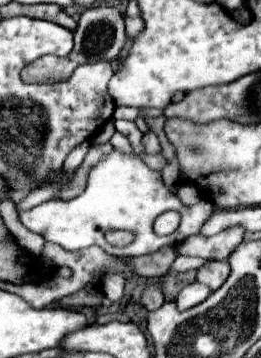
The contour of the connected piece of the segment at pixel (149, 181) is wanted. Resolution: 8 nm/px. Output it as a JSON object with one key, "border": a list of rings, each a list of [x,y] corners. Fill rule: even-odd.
{"border":[[[112,151],[110,155],[106,155],[106,159],[102,159],[90,171],[88,185],[86,185],[84,193],[80,193],[78,197],[74,197],[70,201],[52,199],[52,201],[40,203],[28,211],[18,211],[18,217],[24,227],[42,235],[50,243],[62,245],[68,251],[78,251],[78,249],[96,245],[94,233],[106,233],[108,229],[134,231],[136,239],[128,247],[112,247],[110,245],[110,255],[140,257],[140,255],[150,255],[166,245],[182,243],[190,235],[198,235],[212,211],[214,211],[214,205],[206,199],[196,203],[196,207],[184,207],[180,203],[180,199],[164,187],[158,171],[148,169],[134,155],[122,155],[118,151]],[[166,211],[178,211],[182,215],[180,227],[168,237],[158,237],[152,231],[152,223],[158,215],[162,215]]]}

